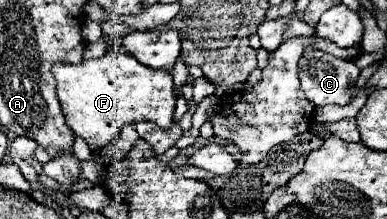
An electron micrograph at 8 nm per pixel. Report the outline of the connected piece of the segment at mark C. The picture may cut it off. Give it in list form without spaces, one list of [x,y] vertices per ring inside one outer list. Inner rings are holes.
[[[309,49],[303,55],[299,73],[301,89],[315,107],[349,103],[357,95],[353,89],[357,75],[359,69],[351,61],[337,59],[317,49]]]

